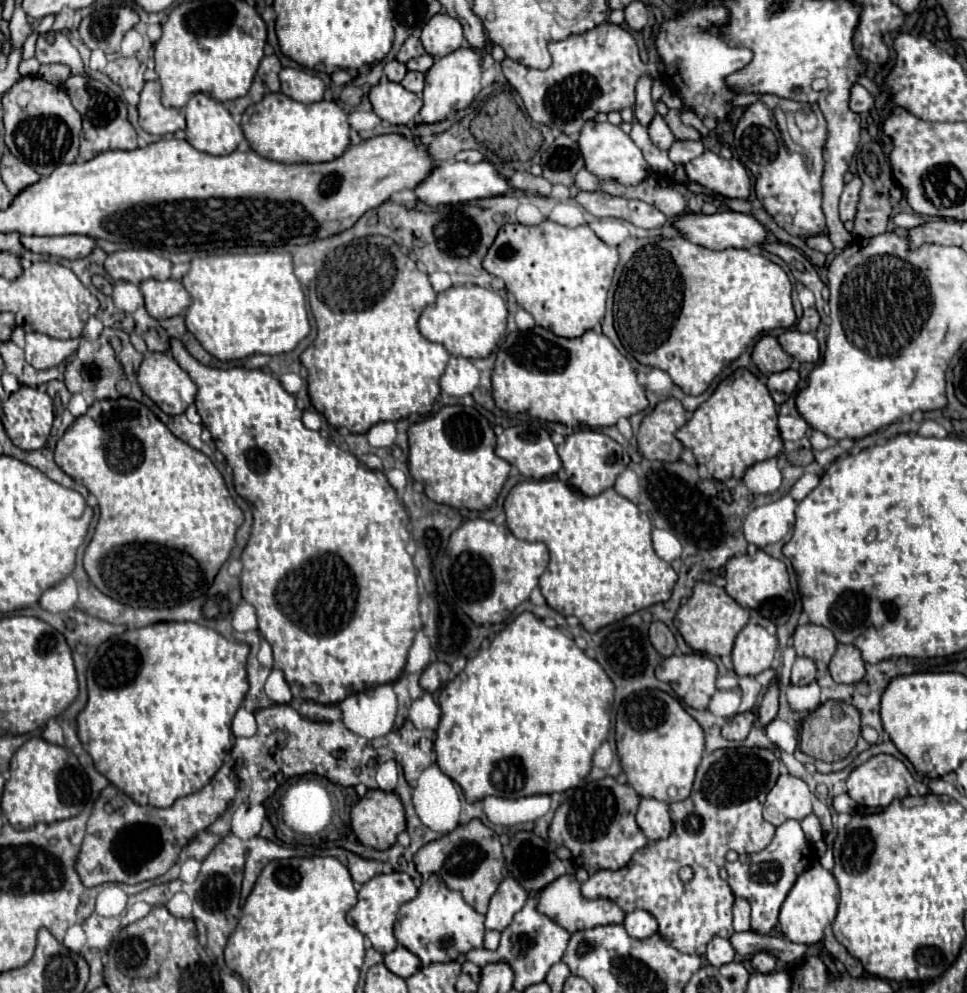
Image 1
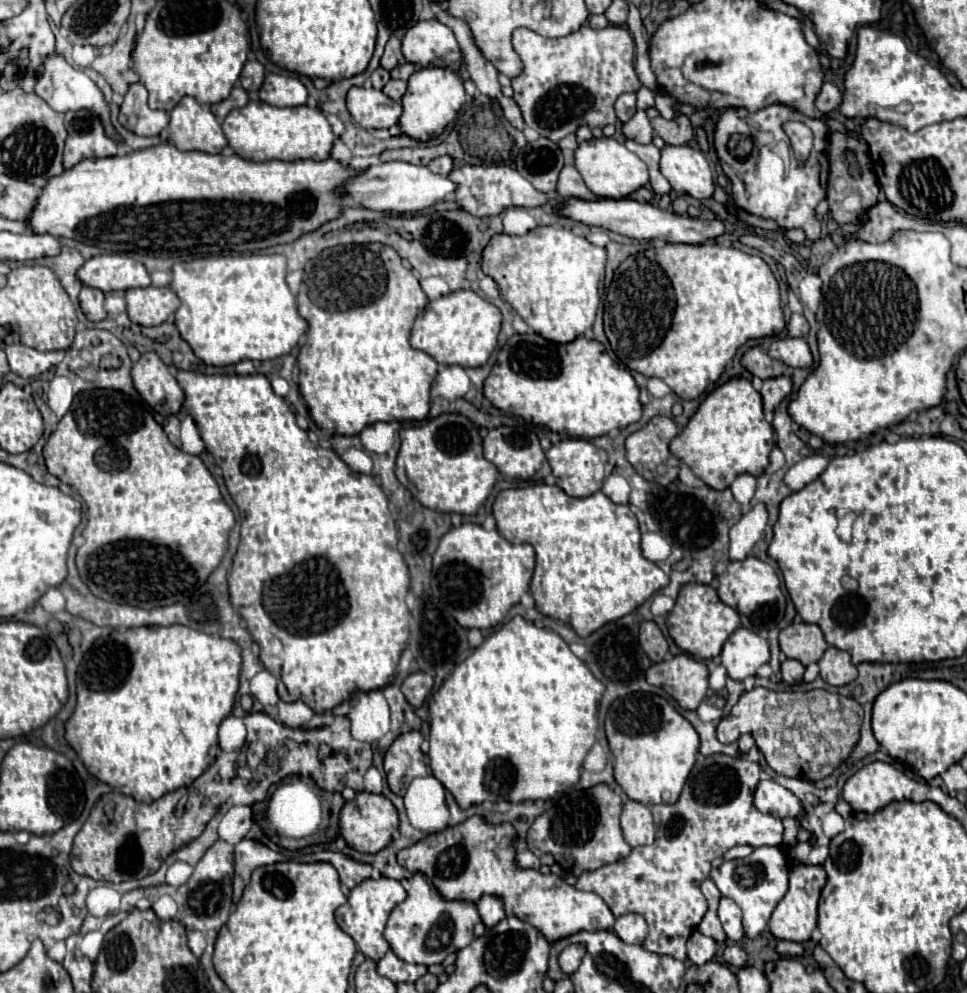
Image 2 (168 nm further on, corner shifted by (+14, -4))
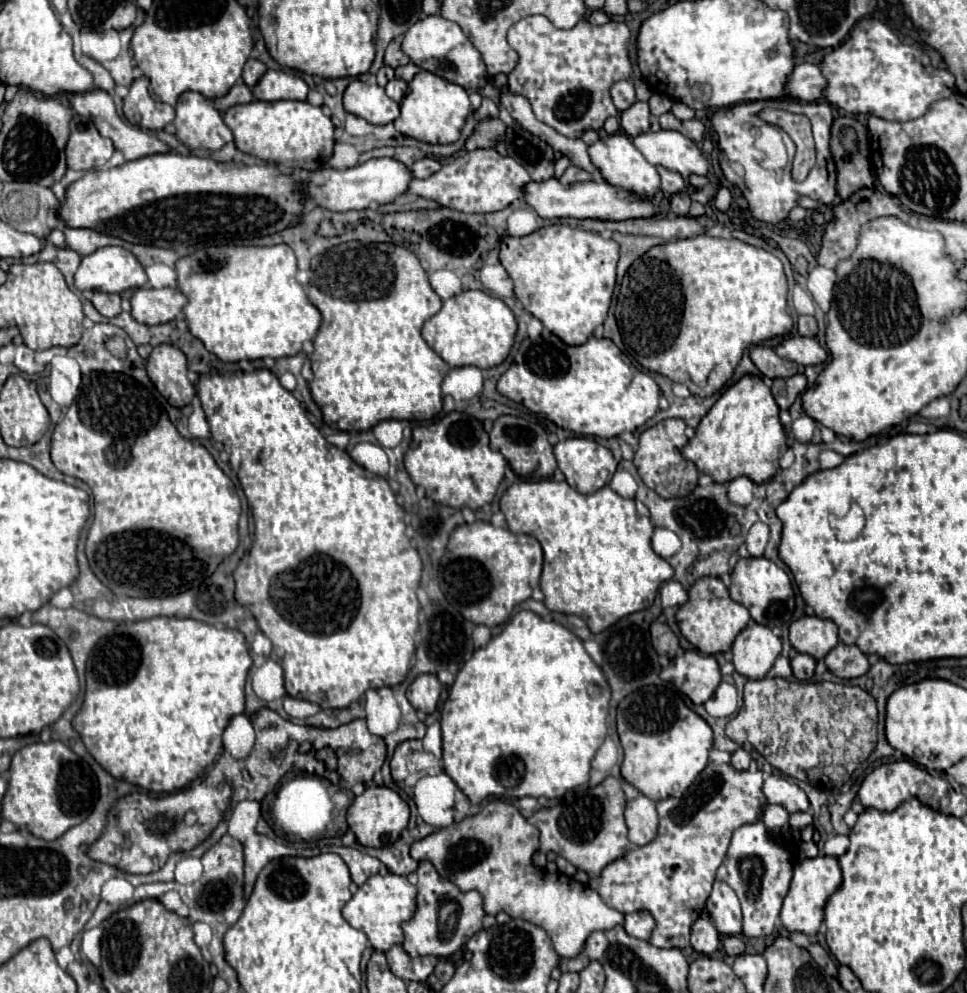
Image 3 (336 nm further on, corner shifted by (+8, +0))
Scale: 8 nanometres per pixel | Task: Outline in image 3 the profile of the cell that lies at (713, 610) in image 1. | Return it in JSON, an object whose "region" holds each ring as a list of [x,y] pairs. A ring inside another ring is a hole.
{"region":[[[701,578],[689,590],[689,602],[677,610],[677,624],[681,634],[703,654],[717,654],[731,650],[737,634],[749,624],[751,616],[745,606],[729,598],[727,586],[721,578]]]}

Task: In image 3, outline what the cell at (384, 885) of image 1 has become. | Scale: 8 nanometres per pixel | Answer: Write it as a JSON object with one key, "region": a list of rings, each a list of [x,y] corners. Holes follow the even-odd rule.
{"region":[[[391,872],[385,876],[375,874],[375,876],[369,876],[369,880],[363,886],[359,886],[353,898],[345,904],[343,918],[353,928],[365,932],[371,946],[377,952],[387,952],[391,946],[403,942],[401,924],[405,920],[411,920],[411,916],[415,916],[415,910],[417,910],[415,896],[417,896],[417,888],[405,876],[397,876]]]}

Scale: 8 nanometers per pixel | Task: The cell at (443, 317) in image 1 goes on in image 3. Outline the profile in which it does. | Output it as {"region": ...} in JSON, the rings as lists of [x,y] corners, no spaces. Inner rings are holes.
{"region":[[[467,290],[443,302],[441,310],[423,326],[425,342],[451,366],[493,368],[505,362],[517,334],[517,320],[509,306],[481,290]]]}

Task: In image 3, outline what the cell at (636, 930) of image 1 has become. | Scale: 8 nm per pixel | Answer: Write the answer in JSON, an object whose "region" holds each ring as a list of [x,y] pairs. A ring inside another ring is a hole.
{"region":[[[633,912],[625,916],[625,930],[641,940],[649,940],[653,928],[655,928],[655,920],[649,912]]]}

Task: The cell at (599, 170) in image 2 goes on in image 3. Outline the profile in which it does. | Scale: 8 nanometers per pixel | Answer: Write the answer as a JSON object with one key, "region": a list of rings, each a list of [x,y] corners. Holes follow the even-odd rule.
{"region":[[[611,134],[601,140],[597,140],[593,146],[589,146],[589,156],[593,164],[601,170],[601,176],[617,188],[627,188],[627,192],[635,192],[635,196],[653,198],[659,192],[659,172],[653,164],[645,160],[645,156],[635,148],[633,140],[625,134]]]}

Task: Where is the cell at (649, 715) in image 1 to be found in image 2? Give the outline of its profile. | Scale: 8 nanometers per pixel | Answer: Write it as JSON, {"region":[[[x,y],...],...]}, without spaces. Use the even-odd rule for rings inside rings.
{"region":[[[635,692],[617,698],[607,712],[605,734],[615,758],[615,780],[631,800],[641,804],[677,802],[699,752],[699,736],[663,696]]]}

